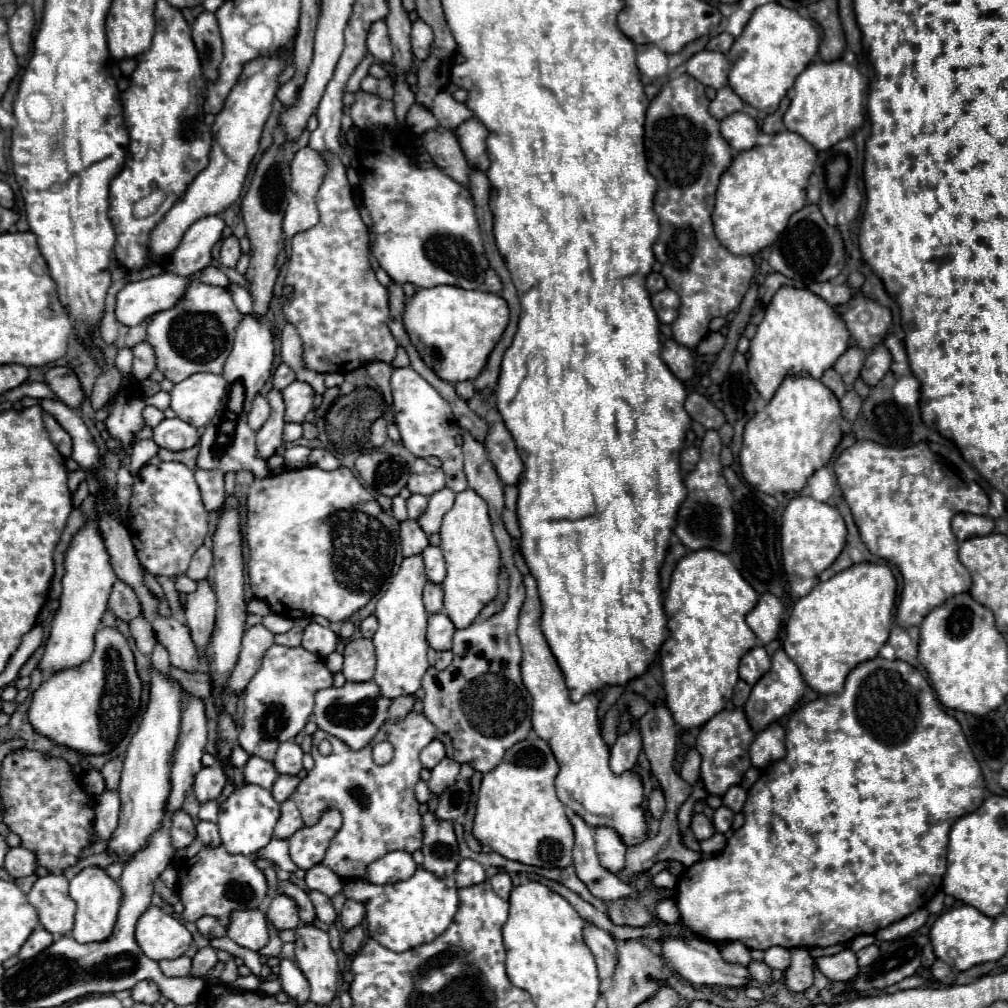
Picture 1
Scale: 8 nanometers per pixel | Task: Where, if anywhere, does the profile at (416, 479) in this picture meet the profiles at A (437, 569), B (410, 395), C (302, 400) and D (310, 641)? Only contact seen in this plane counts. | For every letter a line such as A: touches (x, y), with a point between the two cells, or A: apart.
A: apart
B: touches (444, 477)
C: apart
D: apart

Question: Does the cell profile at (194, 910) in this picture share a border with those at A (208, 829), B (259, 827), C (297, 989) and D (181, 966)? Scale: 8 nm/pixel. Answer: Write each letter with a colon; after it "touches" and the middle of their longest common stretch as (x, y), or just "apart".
A: touches (212, 846)
B: touches (235, 853)
C: apart
D: apart

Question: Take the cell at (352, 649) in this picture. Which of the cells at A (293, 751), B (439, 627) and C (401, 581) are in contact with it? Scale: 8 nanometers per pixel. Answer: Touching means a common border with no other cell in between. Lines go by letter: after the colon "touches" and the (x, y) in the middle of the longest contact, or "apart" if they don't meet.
A: apart
B: apart
C: touches (375, 657)

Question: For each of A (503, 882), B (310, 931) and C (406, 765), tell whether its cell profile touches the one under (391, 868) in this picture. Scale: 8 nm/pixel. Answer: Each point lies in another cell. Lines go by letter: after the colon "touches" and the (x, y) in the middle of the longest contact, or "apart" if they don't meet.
A: apart
B: apart
C: touches (382, 856)

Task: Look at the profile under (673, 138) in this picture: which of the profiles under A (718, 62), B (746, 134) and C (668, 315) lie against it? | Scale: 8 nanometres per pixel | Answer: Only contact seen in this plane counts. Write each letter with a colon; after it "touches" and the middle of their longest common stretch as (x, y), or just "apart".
A: touches (694, 78)
B: touches (725, 139)
C: touches (679, 300)

